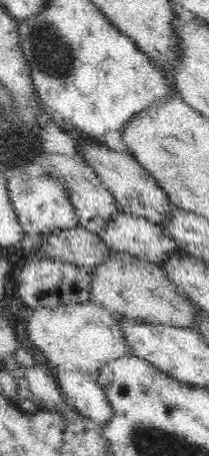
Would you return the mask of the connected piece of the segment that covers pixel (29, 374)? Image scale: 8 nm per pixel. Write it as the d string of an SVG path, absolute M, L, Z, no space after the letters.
M35 366L22 370L25 381L29 384L29 390L43 403L44 410L55 412L62 400L62 392L59 391L57 381L48 367Z

